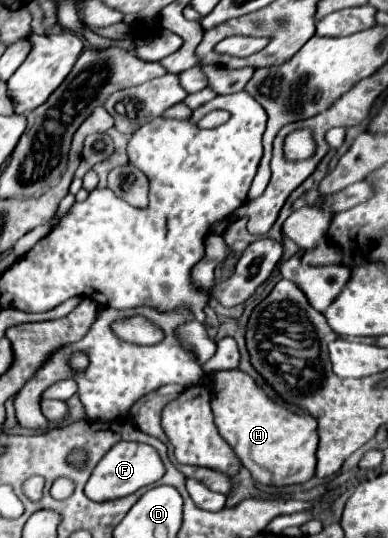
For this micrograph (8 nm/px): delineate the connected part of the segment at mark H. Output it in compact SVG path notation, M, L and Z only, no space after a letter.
M240 369L212 375L210 389L218 433L230 443L256 483L284 487L304 483L314 475L318 447L318 425L314 417L290 411Z

